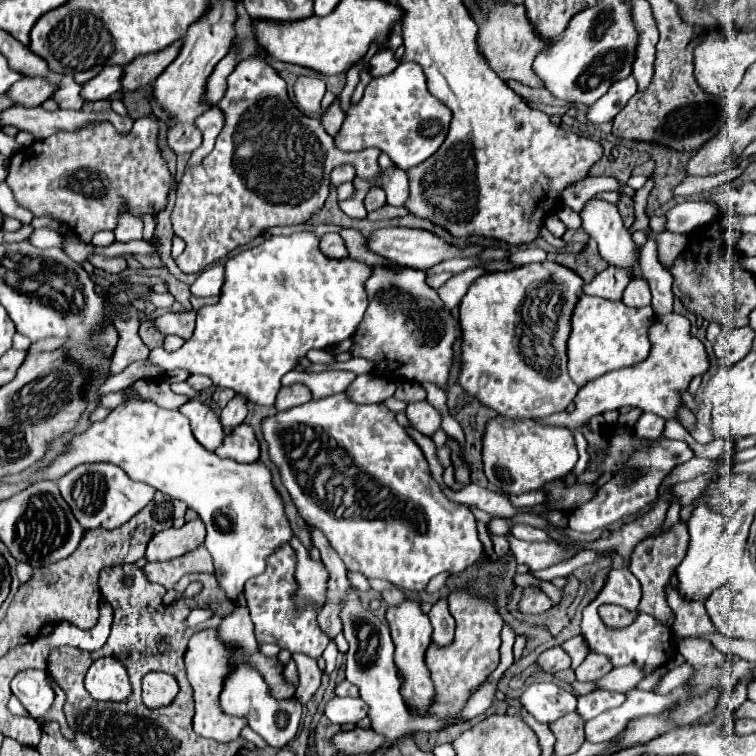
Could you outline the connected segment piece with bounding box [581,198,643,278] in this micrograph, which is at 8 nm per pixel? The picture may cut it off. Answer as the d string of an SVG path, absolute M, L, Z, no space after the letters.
M591 198L581 212L583 230L599 244L599 254L611 266L631 272L631 278L643 278L639 268L639 248L631 238L631 232L623 226L623 220L615 204L607 204Z

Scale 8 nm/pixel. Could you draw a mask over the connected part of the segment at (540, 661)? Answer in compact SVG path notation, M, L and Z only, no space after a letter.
M553 646L545 652L539 654L537 658L537 666L543 670L543 672L561 672L561 670L567 670L571 666L571 658L569 654L561 648L561 646Z

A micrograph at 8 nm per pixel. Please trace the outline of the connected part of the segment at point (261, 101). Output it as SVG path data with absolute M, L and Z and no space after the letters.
M249 56L237 64L237 68L229 74L227 94L217 106L225 116L225 126L217 136L213 152L205 156L201 164L185 168L185 174L177 184L177 200L171 214L175 236L187 244L185 252L175 259L175 264L185 274L203 272L209 264L227 256L235 248L249 244L267 228L307 222L323 208L329 196L329 176L335 166L353 164L357 168L357 176L363 180L373 180L381 172L377 164L379 148L343 152L335 146L333 138L325 132L319 120L303 118L299 108L289 102L285 80L263 60L263 56Z

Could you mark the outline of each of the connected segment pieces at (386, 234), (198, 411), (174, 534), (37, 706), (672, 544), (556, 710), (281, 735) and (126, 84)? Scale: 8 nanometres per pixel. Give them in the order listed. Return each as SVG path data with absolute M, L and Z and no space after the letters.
M379 228L379 230L373 230L367 238L365 238L365 244L371 252L395 262L397 266L407 266L407 268L419 268L419 270L427 270L443 260L449 260L449 258L455 258L455 256L471 256L471 254L477 254L479 248L477 246L469 246L465 250L457 248L457 246L449 246L445 244L439 236L431 234L431 232L425 232L425 230L411 230L411 228Z
M193 398L181 406L181 412L191 420L191 428L193 428L195 438L207 450L217 450L223 444L225 430L223 430L221 418L207 404Z
M189 520L183 528L167 528L151 538L145 550L147 562L163 562L197 550L205 542L205 524Z
M43 670L19 672L15 682L11 682L11 690L34 719L44 715L53 704L53 688Z
M679 522L667 534L661 534L657 538L647 538L647 540L639 542L633 550L631 564L629 564L631 574L641 582L641 588L643 588L643 598L641 598L639 610L655 616L659 622L663 622L669 628L675 622L675 612L667 606L665 586L667 586L669 578L675 574L675 568L679 566L679 560L683 560L685 552L687 552L687 526L683 522Z
M537 682L531 684L523 694L521 694L521 704L539 720L539 722L555 722L557 718L575 712L577 698L559 688L553 682Z
M241 662L233 668L233 672L225 680L225 688L221 692L221 706L227 714L235 716L245 716L249 720L249 726L275 750L285 748L295 736L301 720L301 704L291 698L291 700L275 700L269 694L267 684L263 682L263 676L259 672L251 670L247 662Z
M177 40L161 52L135 58L131 62L131 66L127 64L125 66L125 76L123 76L123 88L125 90L135 90L135 88L153 84L155 78L177 58L177 52L179 52L181 44L183 44L183 40Z

